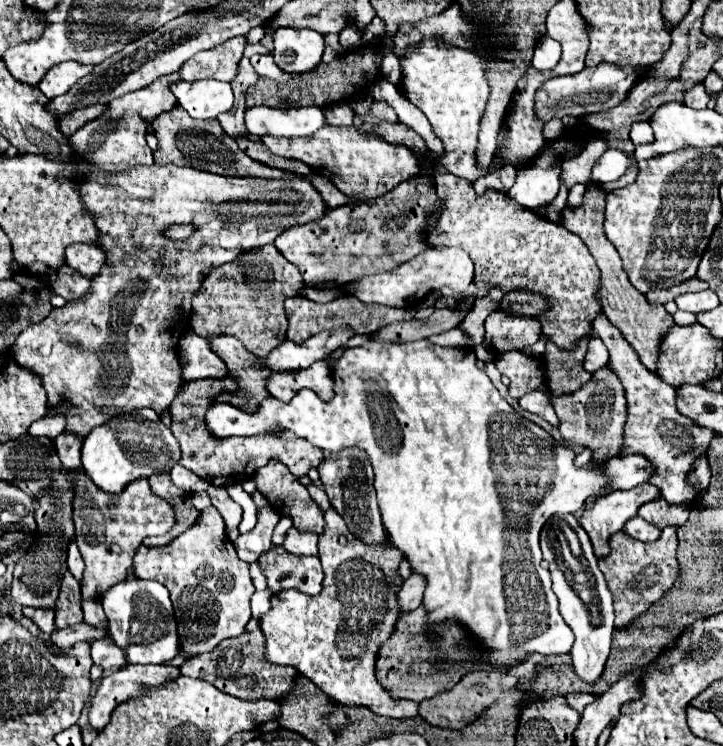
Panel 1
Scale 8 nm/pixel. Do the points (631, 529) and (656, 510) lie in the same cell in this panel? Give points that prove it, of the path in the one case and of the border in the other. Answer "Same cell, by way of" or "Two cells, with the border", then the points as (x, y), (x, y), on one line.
Two cells, with the border (637, 515), (661, 531)

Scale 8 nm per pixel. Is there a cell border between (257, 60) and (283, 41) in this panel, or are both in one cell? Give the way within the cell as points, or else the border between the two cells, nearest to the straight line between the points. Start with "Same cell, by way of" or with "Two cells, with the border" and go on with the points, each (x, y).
Two cells, with the border (271, 53), (272, 56), (274, 56), (274, 62), (286, 74), (290, 73), (295, 77)

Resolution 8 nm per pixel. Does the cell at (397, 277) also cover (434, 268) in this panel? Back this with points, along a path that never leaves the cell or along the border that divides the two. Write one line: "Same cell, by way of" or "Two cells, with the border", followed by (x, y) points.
Same cell, by way of (416, 276)

